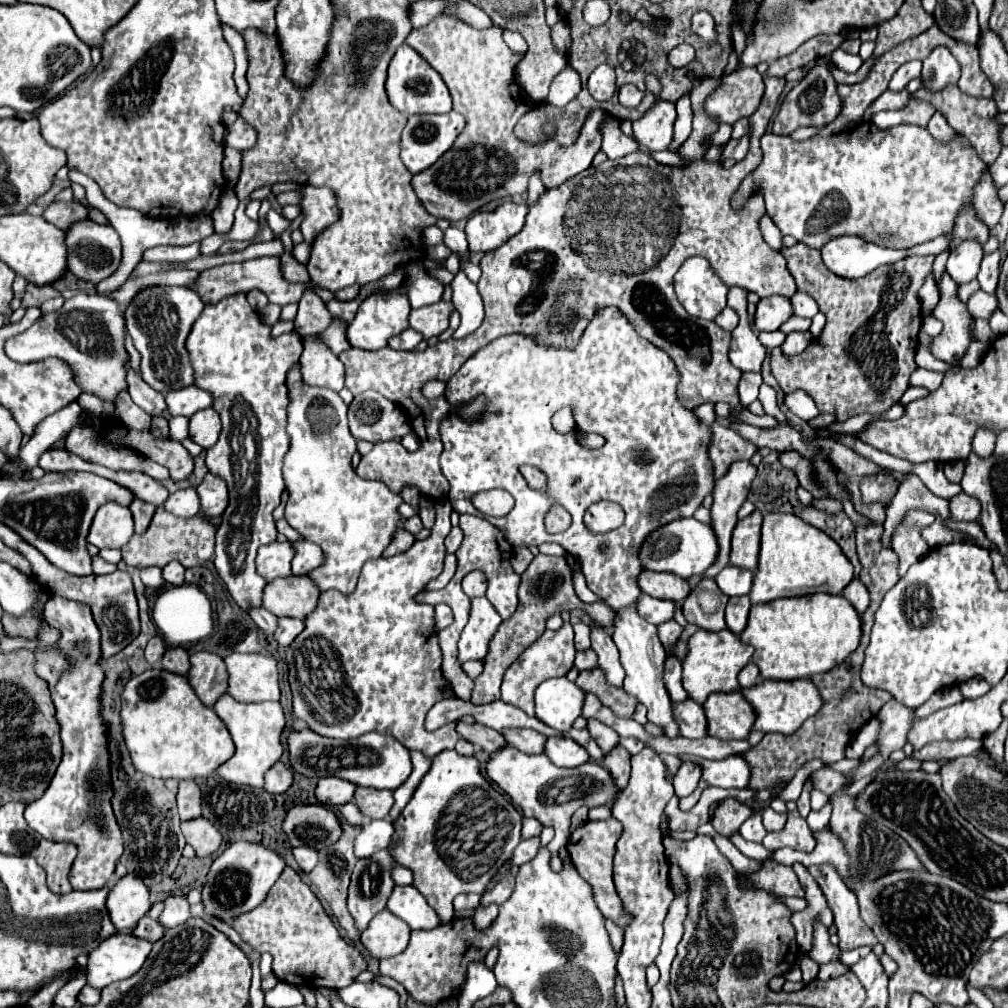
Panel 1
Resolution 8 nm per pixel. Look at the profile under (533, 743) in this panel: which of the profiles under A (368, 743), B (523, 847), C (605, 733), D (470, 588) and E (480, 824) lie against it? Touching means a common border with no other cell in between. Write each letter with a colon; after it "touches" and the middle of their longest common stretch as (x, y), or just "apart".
A: apart
B: apart
C: apart
D: apart
E: apart

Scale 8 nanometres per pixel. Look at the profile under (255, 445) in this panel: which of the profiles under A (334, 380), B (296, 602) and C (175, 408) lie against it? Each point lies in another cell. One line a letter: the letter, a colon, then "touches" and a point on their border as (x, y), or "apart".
A: touches (301, 351)
B: touches (262, 593)
C: touches (207, 392)

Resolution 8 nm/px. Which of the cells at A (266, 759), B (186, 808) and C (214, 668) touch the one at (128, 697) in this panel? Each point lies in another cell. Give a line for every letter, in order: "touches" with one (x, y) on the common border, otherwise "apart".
A: touches (230, 737)
B: touches (188, 779)
C: touches (196, 694)

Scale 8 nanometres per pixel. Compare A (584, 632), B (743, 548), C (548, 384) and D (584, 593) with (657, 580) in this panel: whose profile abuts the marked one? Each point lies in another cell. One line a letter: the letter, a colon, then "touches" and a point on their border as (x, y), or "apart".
A: apart
B: apart
C: touches (637, 583)
D: apart

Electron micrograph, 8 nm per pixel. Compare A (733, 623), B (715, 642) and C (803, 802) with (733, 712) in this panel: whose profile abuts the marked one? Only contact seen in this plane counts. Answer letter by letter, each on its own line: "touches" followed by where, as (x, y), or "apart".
A: apart
B: touches (718, 692)
C: apart

